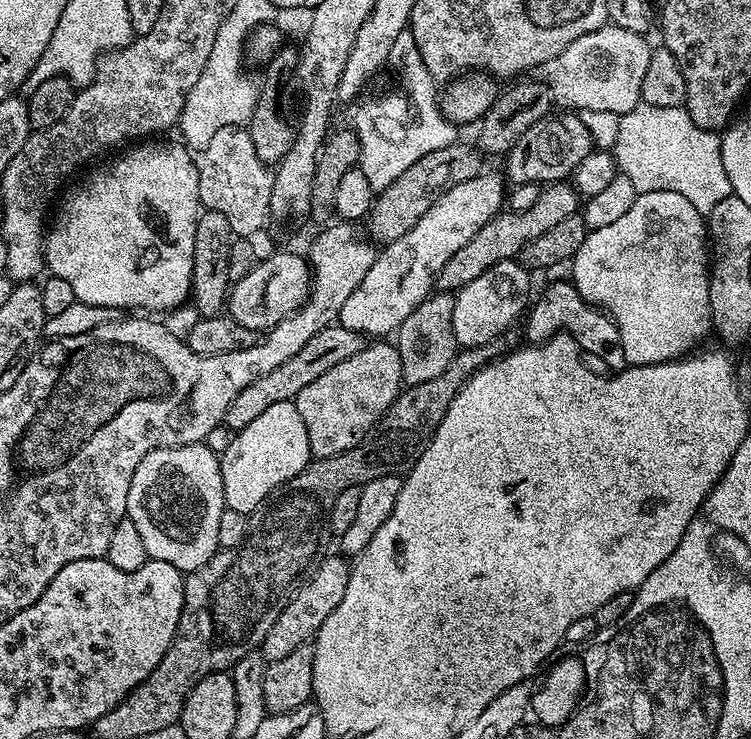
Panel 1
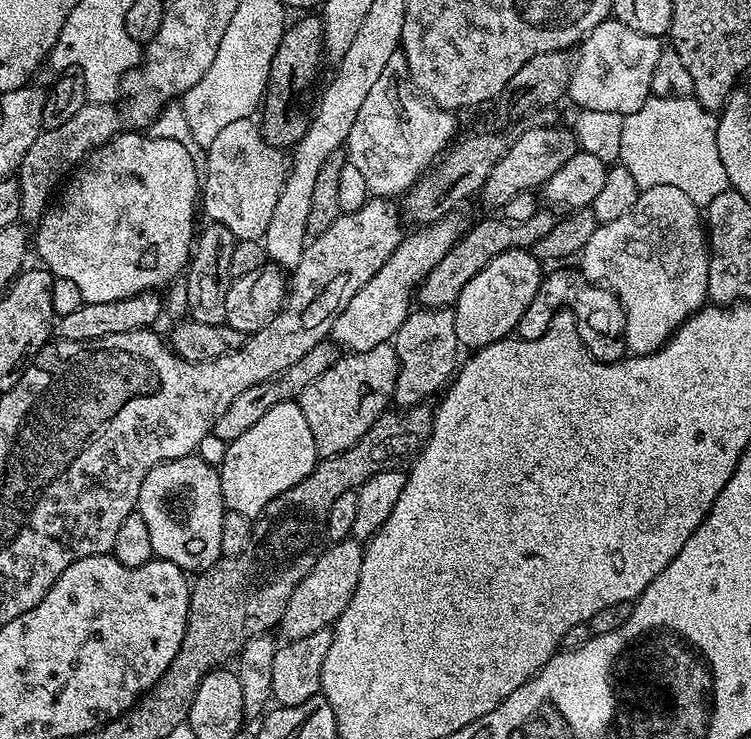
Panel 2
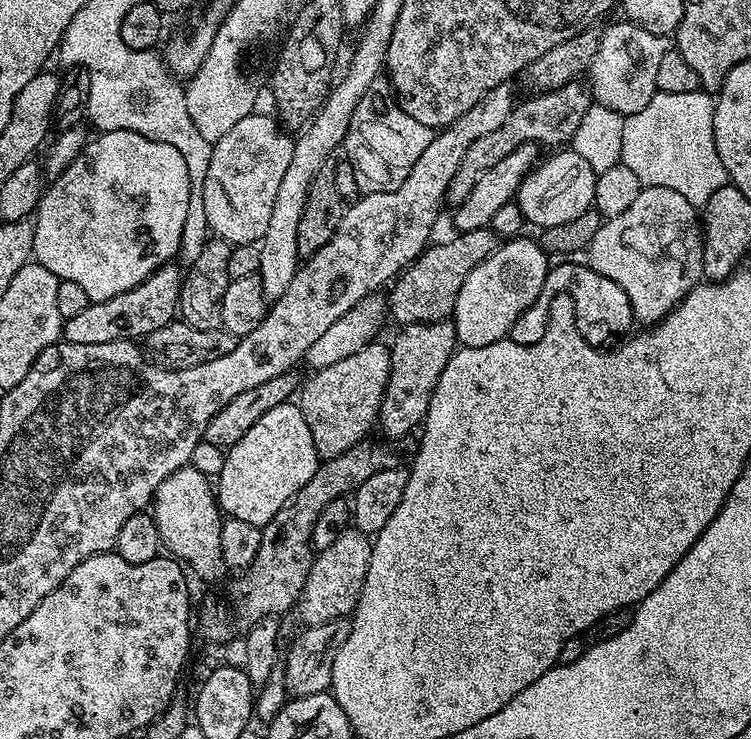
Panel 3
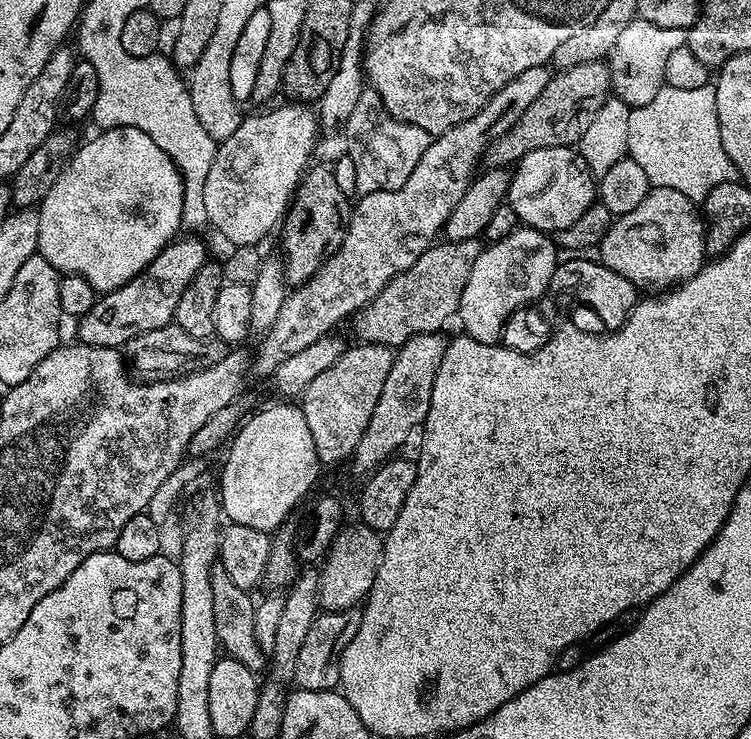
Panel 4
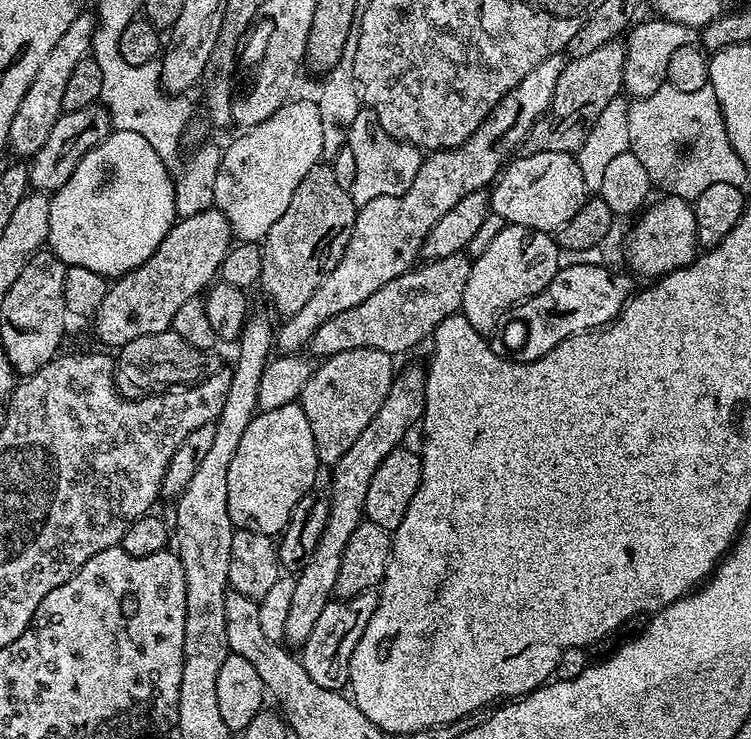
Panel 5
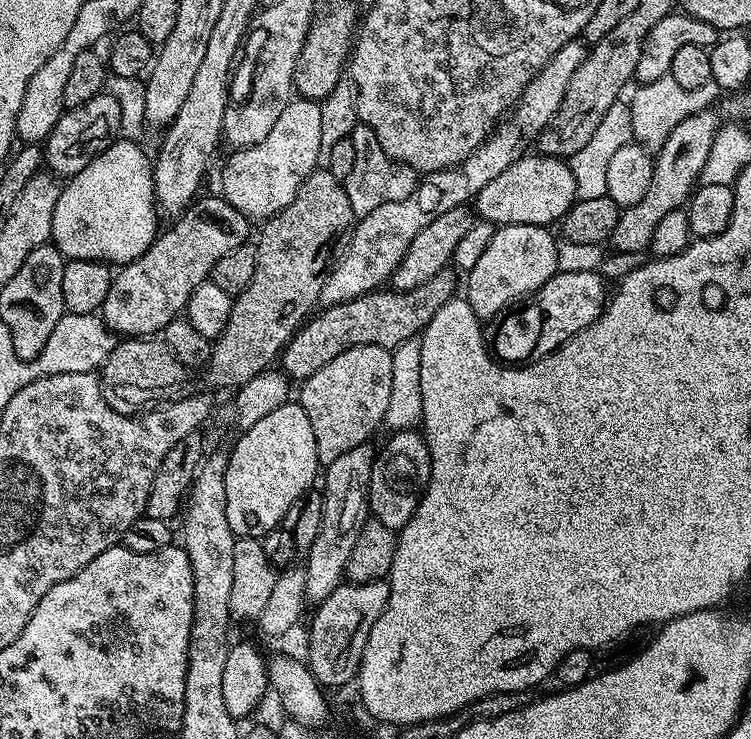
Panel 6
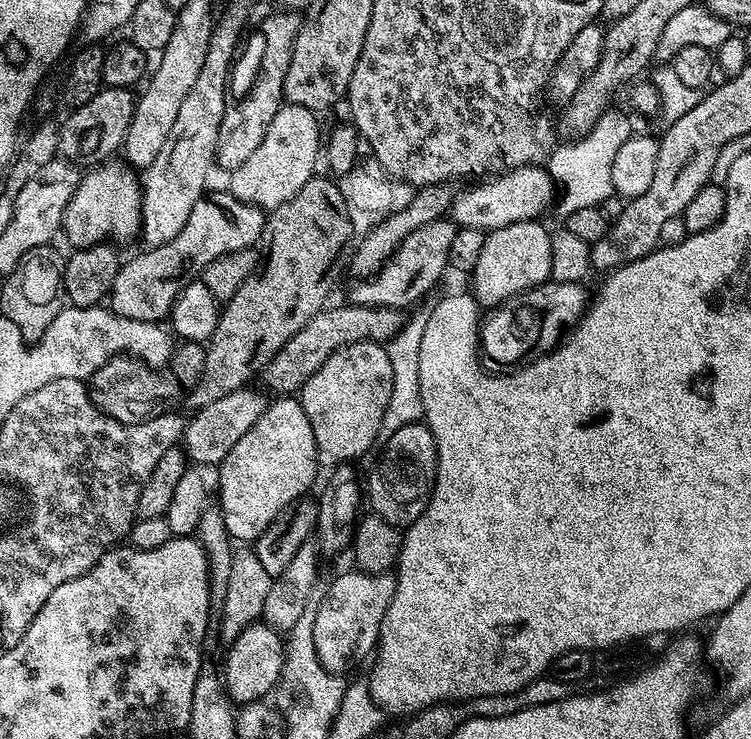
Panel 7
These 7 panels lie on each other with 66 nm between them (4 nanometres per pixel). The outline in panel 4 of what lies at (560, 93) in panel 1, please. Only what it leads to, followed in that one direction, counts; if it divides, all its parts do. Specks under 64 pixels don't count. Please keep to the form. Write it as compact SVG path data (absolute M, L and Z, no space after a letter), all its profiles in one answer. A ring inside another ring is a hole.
M639 18L632 20L630 26L622 30L618 42L614 42L614 50L606 58L612 83L611 95L631 109L646 106L646 102L650 102L658 95L658 90L665 87L664 75L670 54L673 50L685 47L685 44L685 30L654 26L654 22L646 22Z

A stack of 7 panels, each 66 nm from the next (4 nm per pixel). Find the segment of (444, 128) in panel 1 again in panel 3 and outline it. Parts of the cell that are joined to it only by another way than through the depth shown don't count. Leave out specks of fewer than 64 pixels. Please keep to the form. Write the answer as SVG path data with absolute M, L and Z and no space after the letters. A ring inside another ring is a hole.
M377 82L358 102L354 118L350 118L350 130L346 134L342 148L348 151L347 163L354 166L361 193L393 192L406 182L414 162L422 158L422 150L430 146L433 129L422 126L406 110L400 107L391 91L384 92L383 83Z

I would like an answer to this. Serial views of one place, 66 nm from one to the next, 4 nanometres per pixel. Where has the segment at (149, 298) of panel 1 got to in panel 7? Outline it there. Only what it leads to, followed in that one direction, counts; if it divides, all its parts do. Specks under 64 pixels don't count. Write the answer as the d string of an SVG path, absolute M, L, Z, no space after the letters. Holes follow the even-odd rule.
M101 162L80 177L78 190L62 214L62 236L72 243L73 249L89 248L101 242L117 242L139 237L142 222L142 180L124 162Z

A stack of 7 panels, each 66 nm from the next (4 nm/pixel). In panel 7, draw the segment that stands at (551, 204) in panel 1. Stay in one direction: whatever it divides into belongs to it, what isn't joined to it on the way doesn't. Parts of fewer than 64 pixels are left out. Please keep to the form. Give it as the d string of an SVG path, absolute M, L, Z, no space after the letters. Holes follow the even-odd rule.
M351 302L345 304L342 308L325 307L323 312L310 318L310 322L306 322L306 326L302 326L302 330L298 330L298 334L294 334L294 338L290 338L282 350L278 350L278 354L274 354L262 373L263 387L269 393L299 393L304 383L322 366L322 362L330 358L330 354L363 340L387 342L404 326L406 316L403 311L394 308L364 308L361 304Z

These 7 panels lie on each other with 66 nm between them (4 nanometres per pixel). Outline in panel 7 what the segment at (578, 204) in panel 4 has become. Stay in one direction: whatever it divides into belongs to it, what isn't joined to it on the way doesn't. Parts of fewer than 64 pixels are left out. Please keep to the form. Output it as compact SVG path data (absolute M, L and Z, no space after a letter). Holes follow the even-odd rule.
M544 166L513 168L477 184L477 188L457 191L452 197L450 219L457 229L473 228L487 234L514 222L540 220L543 212L554 204L552 176Z

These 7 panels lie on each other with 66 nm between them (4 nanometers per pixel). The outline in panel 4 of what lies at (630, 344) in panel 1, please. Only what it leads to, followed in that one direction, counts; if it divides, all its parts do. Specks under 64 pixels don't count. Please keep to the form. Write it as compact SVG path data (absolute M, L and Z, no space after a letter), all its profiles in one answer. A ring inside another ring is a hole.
M652 188L642 198L641 204L630 214L618 216L613 219L612 225L608 227L608 233L599 244L599 261L614 274L622 274L637 290L652 288L648 290L667 290L676 287L684 280L694 278L698 270L702 270L706 263L704 250L704 233L706 221L698 207L697 201L686 198L686 194L678 194L678 190L669 188Z

